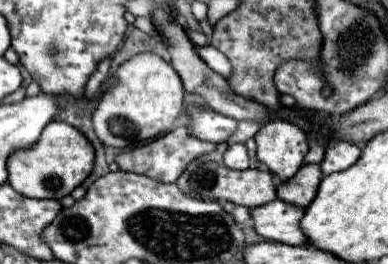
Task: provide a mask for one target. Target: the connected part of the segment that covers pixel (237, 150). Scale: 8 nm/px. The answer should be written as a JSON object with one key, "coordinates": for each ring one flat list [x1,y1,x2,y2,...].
{"coordinates":[[234,143,228,145,226,153,224,153,224,163,230,169,248,169,248,151,242,143]]}

